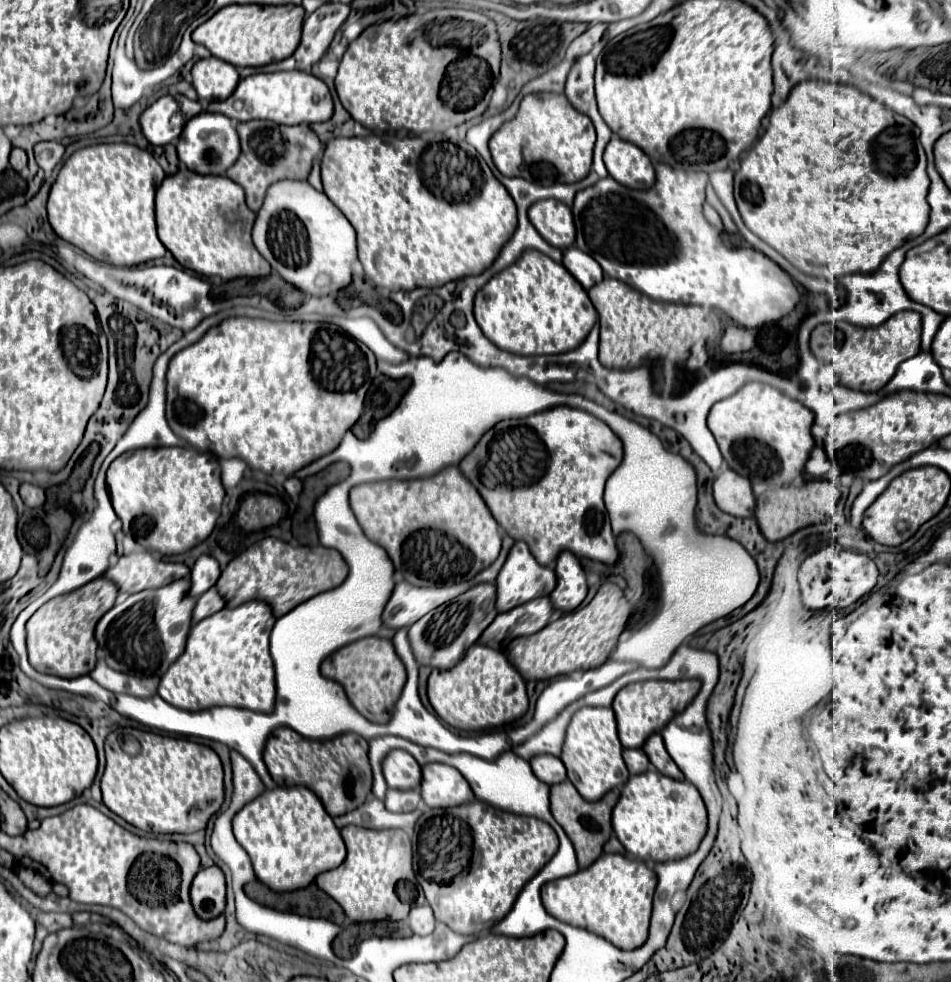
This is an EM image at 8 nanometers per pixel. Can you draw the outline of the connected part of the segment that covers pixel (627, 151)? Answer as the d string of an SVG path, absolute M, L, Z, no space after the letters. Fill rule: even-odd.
M611 135L611 141L603 153L603 161L609 175L625 187L649 189L655 183L651 159L637 145L623 141L619 135Z

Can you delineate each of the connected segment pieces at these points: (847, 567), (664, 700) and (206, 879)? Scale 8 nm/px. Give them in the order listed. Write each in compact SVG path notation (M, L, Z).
M827 545L819 549L817 553L809 555L797 573L799 587L801 587L801 599L807 609L825 609L825 607L849 607L859 597L867 595L877 585L877 565L867 555L847 551L839 545Z
M697 679L681 681L641 681L623 687L613 701L613 711L617 717L619 739L623 747L641 747L645 739L653 733L659 733L677 713L681 713L697 695L701 683Z
M213 865L201 869L191 885L191 903L199 919L217 919L225 911L225 875Z

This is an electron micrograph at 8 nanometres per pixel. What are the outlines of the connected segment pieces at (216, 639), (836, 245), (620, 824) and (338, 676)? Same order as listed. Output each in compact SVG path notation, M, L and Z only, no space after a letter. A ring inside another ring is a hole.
M247 601L235 609L223 607L219 613L213 613L203 621L195 623L189 631L187 647L183 655L161 677L159 695L167 703L187 711L201 711L213 705L231 705L231 707L271 713L275 705L275 671L269 655L269 633L273 625L275 625L275 617L271 613L271 607L263 601Z
M823 79L801 81L797 87L793 87L787 101L781 107L771 111L769 127L765 135L747 151L747 155L741 159L741 169L735 173L735 201L747 229L753 231L757 237L761 237L775 251L779 251L801 273L807 273L811 277L825 277L831 281L847 273L875 271L891 251L901 247L905 241L921 235L929 221L929 203L925 199L927 189L929 189L927 159L919 141L919 129L909 119L889 111L883 103L865 95L854 85L831 83Z
M659 771L633 775L613 809L613 829L623 847L637 859L673 861L691 855L707 833L707 809L697 787L689 781L673 781Z
M365 637L365 639L353 641L349 645L337 649L333 655L329 655L321 663L321 673L325 677L341 683L351 705L373 723L389 721L393 705L399 699L401 689L407 679L405 665L397 657L393 643L389 639L381 639L381 637Z

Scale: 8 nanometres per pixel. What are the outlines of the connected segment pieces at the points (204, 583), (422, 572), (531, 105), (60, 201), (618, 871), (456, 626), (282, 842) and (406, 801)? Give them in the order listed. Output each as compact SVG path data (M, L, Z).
M201 555L191 569L191 591L189 593L193 597L203 595L207 589L211 589L217 583L219 575L221 575L219 563L211 555Z
M449 465L439 473L423 479L397 479L363 483L351 489L351 509L363 533L381 545L395 565L397 579L405 579L417 587L447 585L453 581L469 581L479 571L489 567L501 551L499 523L493 519L477 489L461 475L457 465Z
M531 93L521 99L513 121L501 125L489 149L495 167L507 177L523 177L537 185L577 183L591 171L595 127L589 117L575 111L563 93Z
M103 143L75 151L51 187L47 213L53 231L97 261L133 267L165 255L157 237L155 193L165 173L157 159L135 145Z
M603 853L591 867L545 883L541 889L541 899L547 913L555 919L589 929L619 949L637 949L649 937L655 885L657 875L643 861Z
M479 583L459 597L429 611L409 627L409 643L419 665L431 665L437 669L449 669L465 651L479 639L479 635L497 617L495 611L495 583Z
M275 787L247 803L233 817L233 833L249 853L255 875L273 891L307 887L319 873L345 861L345 843L319 797L307 787Z
M389 789L387 797L385 797L385 807L393 813L401 813L401 811L415 811L421 803L421 795L417 791L397 791L397 789Z

